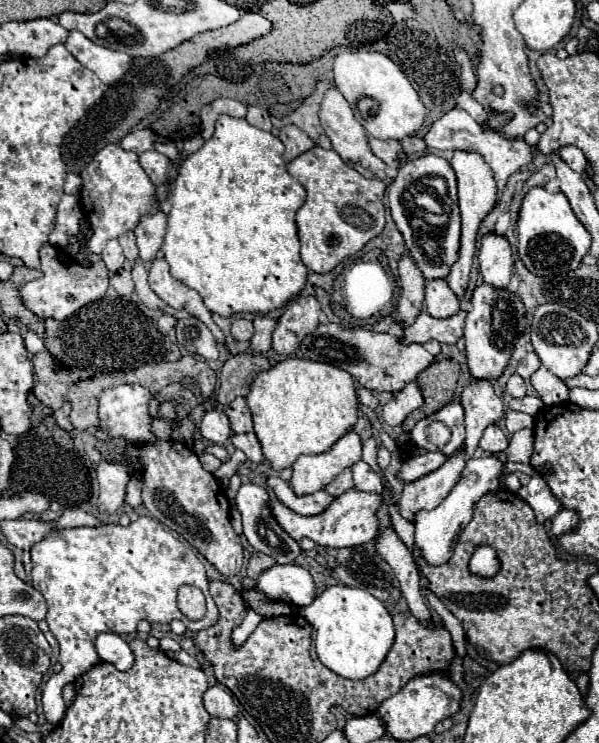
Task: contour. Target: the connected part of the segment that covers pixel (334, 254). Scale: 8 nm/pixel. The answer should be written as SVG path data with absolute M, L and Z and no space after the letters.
M321 146L297 156L287 170L307 190L307 200L297 212L297 228L301 240L303 264L319 274L331 272L341 260L357 254L371 238L385 228L385 182L363 178L355 168L347 166L335 150Z

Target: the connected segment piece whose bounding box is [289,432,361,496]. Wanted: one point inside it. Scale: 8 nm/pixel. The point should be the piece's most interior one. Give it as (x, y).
(310, 473)

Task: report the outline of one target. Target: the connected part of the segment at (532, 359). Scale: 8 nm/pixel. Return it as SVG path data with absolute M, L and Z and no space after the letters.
M529 352L529 354L519 362L519 366L517 366L517 374L523 376L525 380L529 380L531 374L533 374L539 366L541 366L541 362L539 362L537 354L535 354L535 352Z

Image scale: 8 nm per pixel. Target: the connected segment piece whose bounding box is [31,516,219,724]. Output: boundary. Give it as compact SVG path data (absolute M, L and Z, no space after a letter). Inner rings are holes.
M141 516L137 522L131 522L129 526L105 524L97 528L83 526L83 528L51 532L47 538L43 538L39 544L31 548L31 560L33 560L33 586L47 600L49 612L45 620L49 624L49 630L59 642L59 662L63 666L63 670L53 674L43 688L43 710L45 710L47 722L51 724L59 724L65 716L63 686L73 682L77 676L85 674L89 668L101 662L101 658L95 652L97 634L103 634L103 632L133 634L141 620L147 620L151 624L153 622L169 624L171 620L181 620L191 632L199 632L215 624L219 618L219 610L209 594L209 580L205 576L205 566L201 564L201 560L179 538L163 530L159 520L149 518L149 516ZM183 584L193 584L201 588L207 600L207 620L193 622L181 614L181 610L177 608L177 590Z

